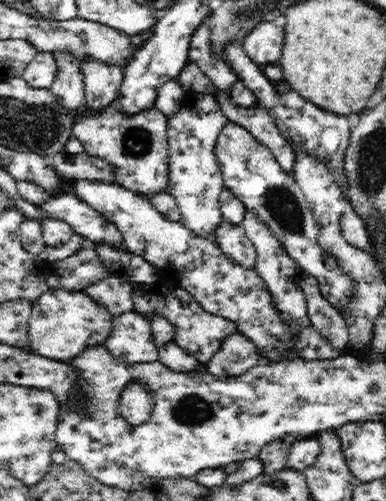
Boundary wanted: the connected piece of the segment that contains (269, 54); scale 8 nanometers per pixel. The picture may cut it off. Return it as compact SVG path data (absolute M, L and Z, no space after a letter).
M262 22L243 39L244 52L262 67L276 64L284 46L284 27L277 27L272 22Z

